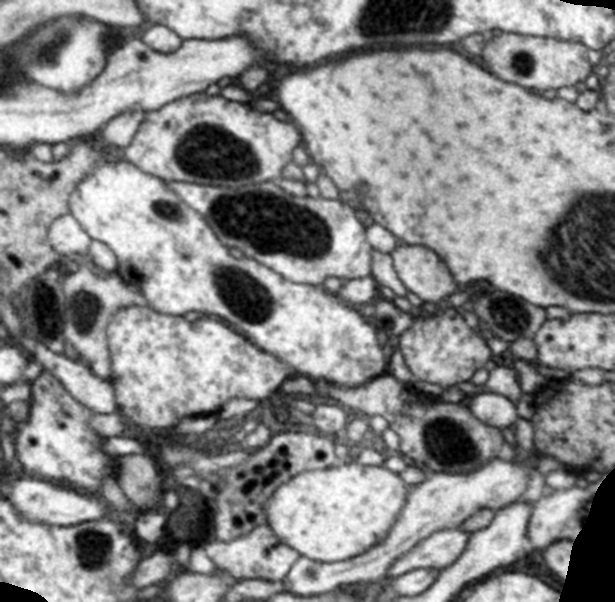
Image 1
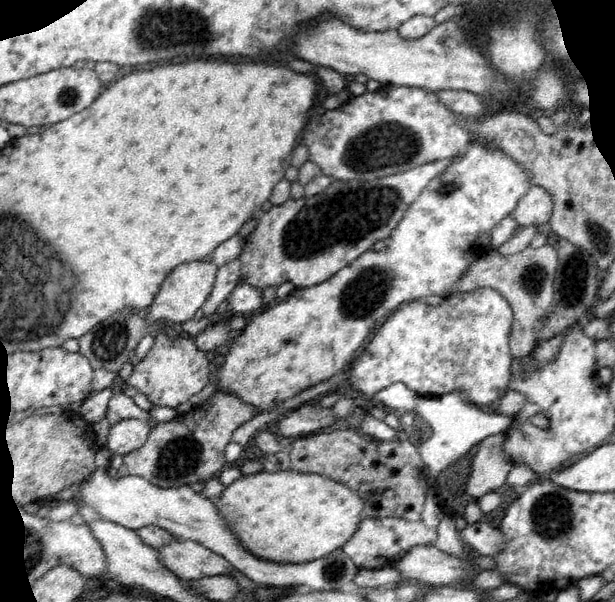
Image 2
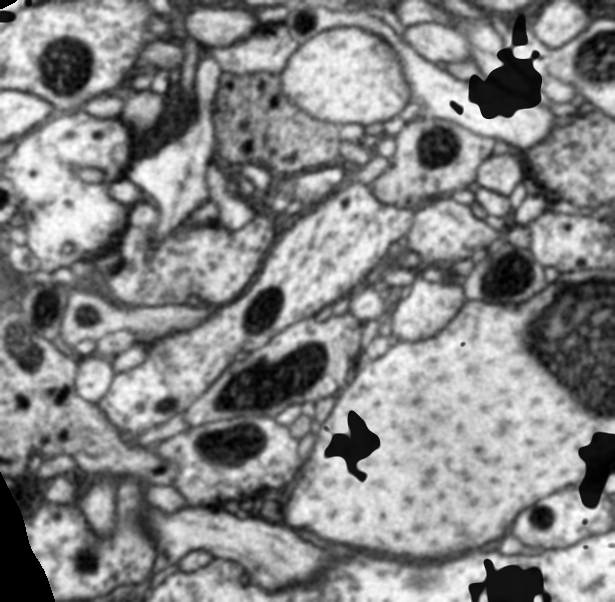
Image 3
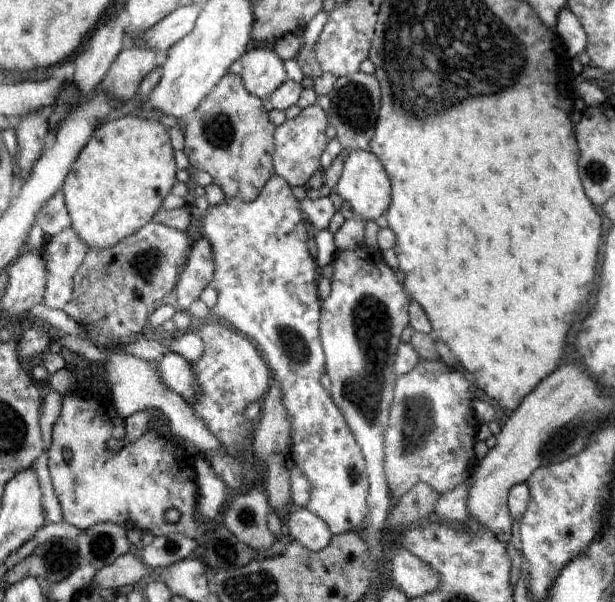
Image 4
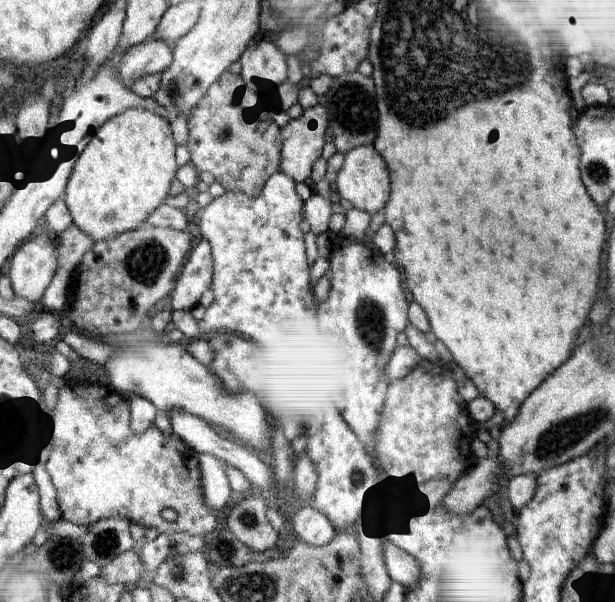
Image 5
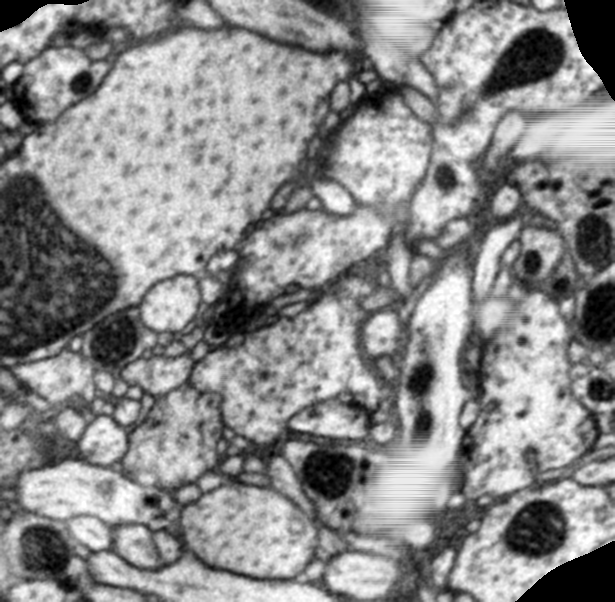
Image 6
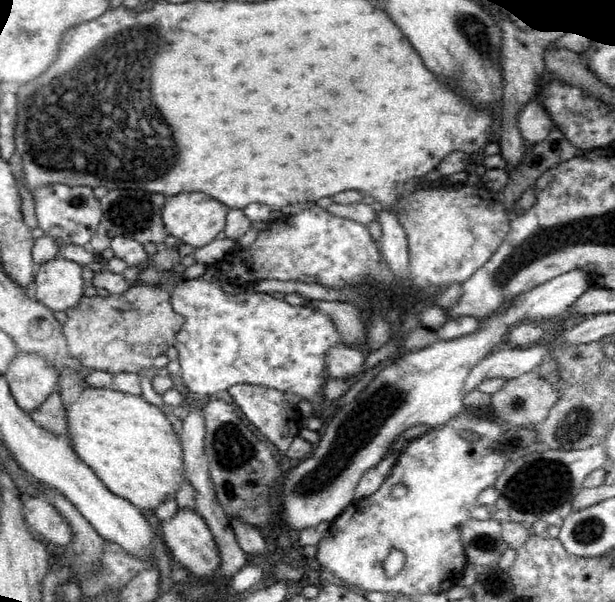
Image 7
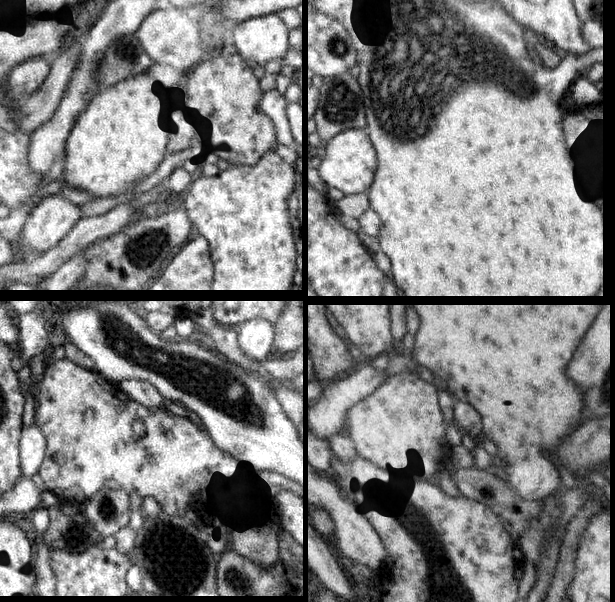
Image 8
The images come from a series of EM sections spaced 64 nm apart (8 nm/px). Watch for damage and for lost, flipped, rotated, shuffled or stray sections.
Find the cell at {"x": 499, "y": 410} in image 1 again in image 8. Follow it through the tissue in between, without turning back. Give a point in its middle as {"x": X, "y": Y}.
{"x": 266, "y": 39}

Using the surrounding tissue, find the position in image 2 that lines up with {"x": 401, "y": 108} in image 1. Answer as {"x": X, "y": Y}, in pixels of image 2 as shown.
{"x": 190, "y": 121}

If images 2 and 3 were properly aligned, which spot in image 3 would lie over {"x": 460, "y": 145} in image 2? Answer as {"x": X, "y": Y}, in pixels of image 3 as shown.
{"x": 155, "y": 446}

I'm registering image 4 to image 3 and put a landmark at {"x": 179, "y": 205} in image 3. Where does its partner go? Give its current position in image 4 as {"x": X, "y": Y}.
{"x": 160, "y": 389}

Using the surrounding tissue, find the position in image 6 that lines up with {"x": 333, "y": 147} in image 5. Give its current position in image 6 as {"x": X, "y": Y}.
{"x": 155, "y": 344}

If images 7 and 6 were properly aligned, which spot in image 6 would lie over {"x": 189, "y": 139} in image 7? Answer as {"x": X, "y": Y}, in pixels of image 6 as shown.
{"x": 121, "y": 243}

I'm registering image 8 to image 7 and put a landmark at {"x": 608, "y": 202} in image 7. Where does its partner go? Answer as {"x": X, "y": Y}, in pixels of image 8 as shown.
{"x": 468, "y": 575}

